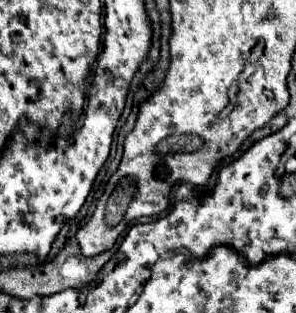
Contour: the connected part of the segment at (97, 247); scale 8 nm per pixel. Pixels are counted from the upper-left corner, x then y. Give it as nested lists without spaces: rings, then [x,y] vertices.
[[[105,193],[99,201],[97,201],[97,209],[93,213],[93,217],[77,231],[77,243],[81,247],[81,253],[85,257],[93,257],[93,255],[99,255],[107,249],[111,249],[117,241],[117,237],[123,233],[119,229],[123,229],[121,225],[117,227],[107,227],[105,221],[103,221],[103,213],[105,213],[105,203],[109,199],[111,193]]]

